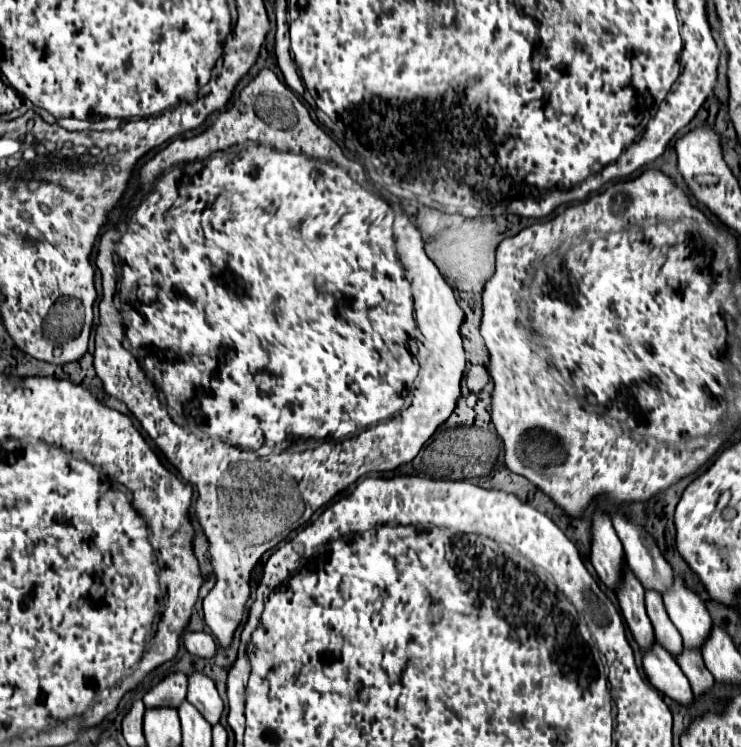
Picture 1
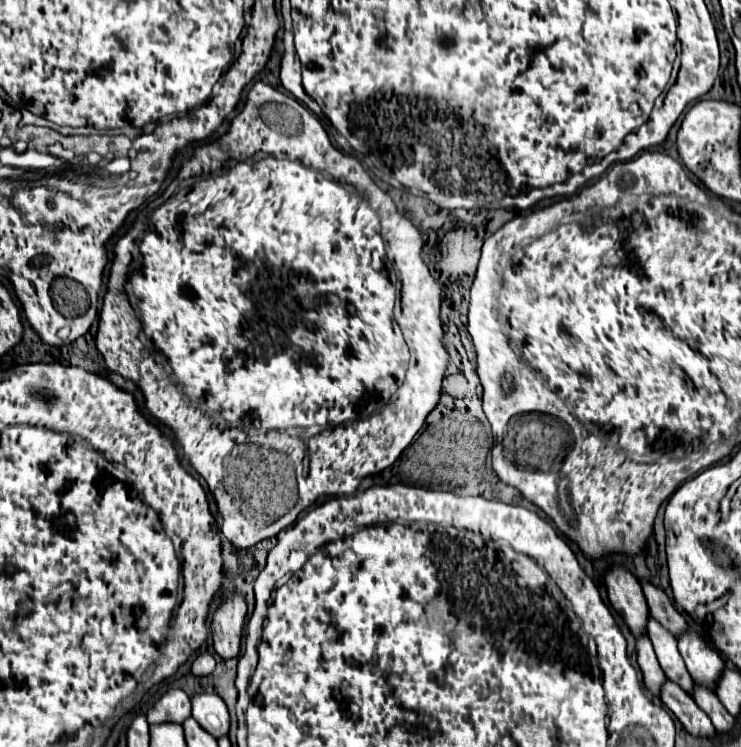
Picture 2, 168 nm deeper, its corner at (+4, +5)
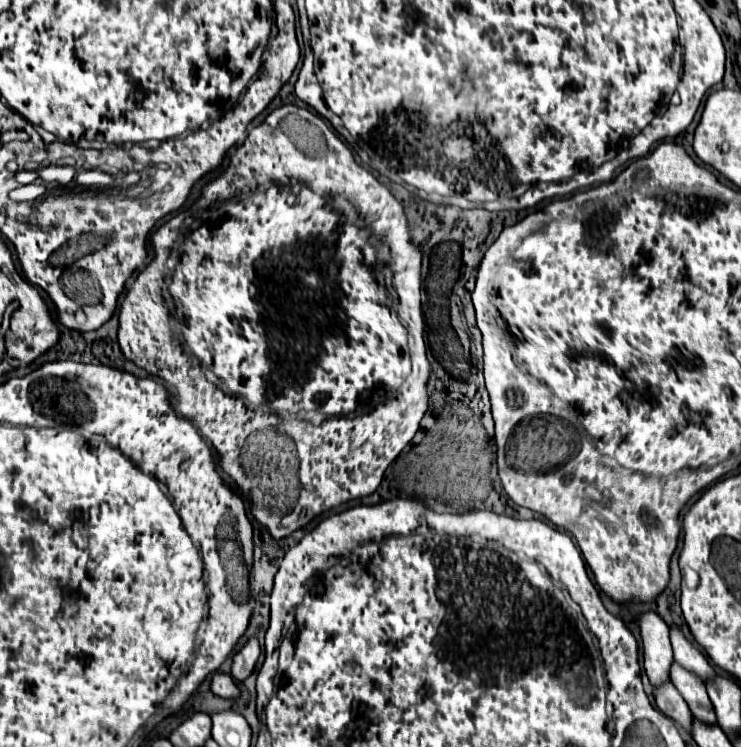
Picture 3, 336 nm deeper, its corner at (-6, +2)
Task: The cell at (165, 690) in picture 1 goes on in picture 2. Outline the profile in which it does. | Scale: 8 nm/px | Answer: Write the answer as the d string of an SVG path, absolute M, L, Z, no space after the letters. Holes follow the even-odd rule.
M170 690L148 712L148 724L164 724L164 722L182 724L186 718L190 718L190 710L192 710L192 704L186 692Z

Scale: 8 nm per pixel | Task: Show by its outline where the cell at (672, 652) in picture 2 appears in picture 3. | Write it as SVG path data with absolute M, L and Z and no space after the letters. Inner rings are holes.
M674 661L672 669L670 669L670 681L678 687L680 695L688 703L694 717L698 717L700 721L706 721L706 723L716 721L714 707L708 699L706 687L704 687L702 679L698 679L698 675L694 675L692 671L686 671L680 663Z

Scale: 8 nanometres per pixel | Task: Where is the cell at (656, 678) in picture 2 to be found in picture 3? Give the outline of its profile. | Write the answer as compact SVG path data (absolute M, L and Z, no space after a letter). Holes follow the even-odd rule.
M672 681L660 683L660 687L654 687L654 699L658 709L668 715L670 719L678 721L686 731L690 731L690 719L692 713L688 709L688 703L682 699L682 695L678 693L678 689L674 687Z

